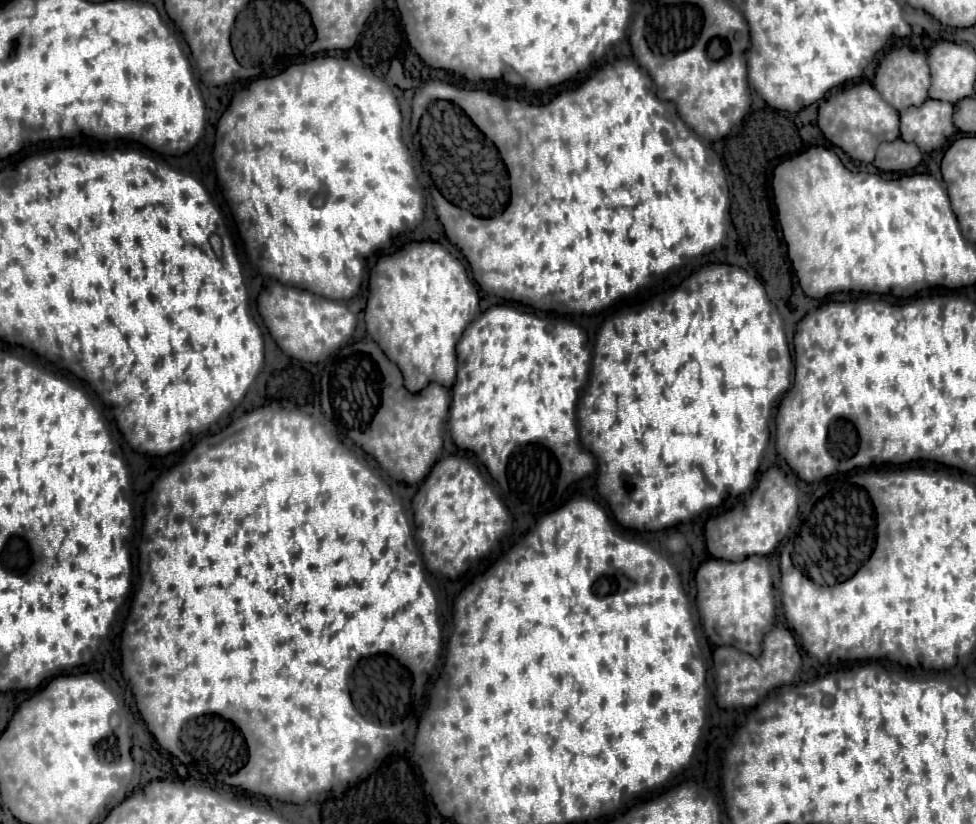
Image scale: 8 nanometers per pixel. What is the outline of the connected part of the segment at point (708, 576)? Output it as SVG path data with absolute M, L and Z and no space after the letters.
M749 556L741 562L709 558L697 568L695 580L701 622L711 642L717 646L731 644L751 656L759 656L763 634L773 626L775 616L773 591L777 583L771 581L767 558Z

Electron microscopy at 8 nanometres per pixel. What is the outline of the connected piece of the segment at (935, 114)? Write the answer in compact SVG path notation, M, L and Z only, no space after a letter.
M927 98L921 106L901 112L901 138L915 142L921 152L933 152L955 132L951 116L953 104Z

